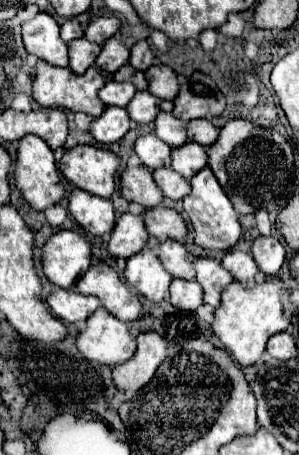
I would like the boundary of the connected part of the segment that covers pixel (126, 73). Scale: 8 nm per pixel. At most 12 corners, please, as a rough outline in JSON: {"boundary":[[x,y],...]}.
{"boundary":[[130,64],[118,68],[114,80],[136,84],[136,78],[144,78],[138,70],[134,70]]}

